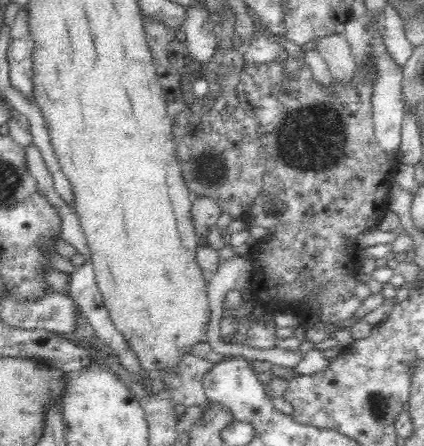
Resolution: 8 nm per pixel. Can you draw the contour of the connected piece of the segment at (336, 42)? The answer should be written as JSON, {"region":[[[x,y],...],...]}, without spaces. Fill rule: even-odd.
{"region":[[[329,35],[317,42],[320,56],[328,65],[332,78],[340,83],[352,78],[356,63],[350,51],[350,43],[344,35]]]}

